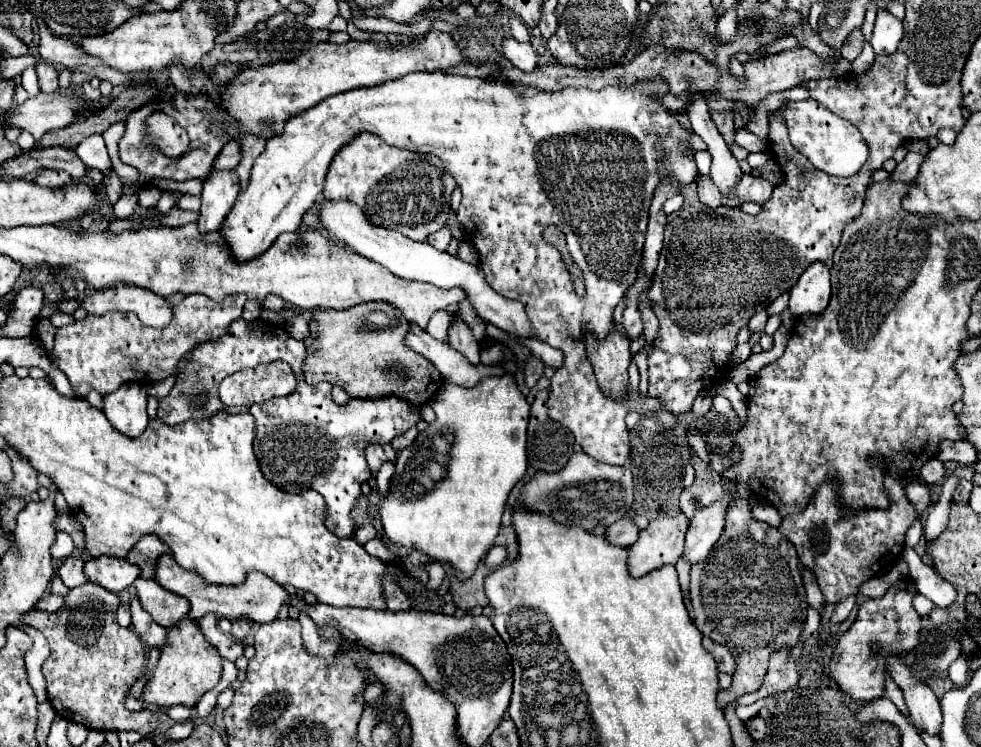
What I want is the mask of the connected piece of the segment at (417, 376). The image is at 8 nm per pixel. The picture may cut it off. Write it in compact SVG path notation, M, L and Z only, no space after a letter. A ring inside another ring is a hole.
M368 302L368 304L358 304L354 308L348 308L348 310L318 310L310 320L310 330L312 330L312 326L314 326L314 332L312 332L312 340L308 338L308 342L306 342L308 358L304 364L304 378L308 382L328 380L330 384L342 386L350 398L380 398L380 396L396 394L396 396L406 398L416 404L430 402L430 398L444 384L436 366L432 366L430 360L422 358L420 354L416 354L414 350L410 350L404 344L410 324L408 324L408 320L404 320L404 316L400 316L398 308L392 308L390 304ZM374 312L382 312L388 320L388 326L374 328L374 322L366 322L366 318Z

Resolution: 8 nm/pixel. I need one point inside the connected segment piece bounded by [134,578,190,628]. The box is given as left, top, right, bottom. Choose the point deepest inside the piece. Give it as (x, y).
(166, 608)

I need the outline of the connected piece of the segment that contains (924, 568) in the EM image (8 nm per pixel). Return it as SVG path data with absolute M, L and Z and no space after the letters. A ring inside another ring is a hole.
M904 548L902 558L906 560L908 568L910 568L910 576L916 582L918 592L922 592L924 596L928 596L936 606L950 606L956 600L956 590L950 582L946 582L944 578L940 578L936 574L936 570L928 564L922 562L922 558L914 552L914 548Z

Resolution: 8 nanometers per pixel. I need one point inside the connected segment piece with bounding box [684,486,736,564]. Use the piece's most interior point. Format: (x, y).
(706, 526)

